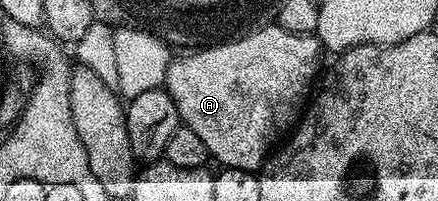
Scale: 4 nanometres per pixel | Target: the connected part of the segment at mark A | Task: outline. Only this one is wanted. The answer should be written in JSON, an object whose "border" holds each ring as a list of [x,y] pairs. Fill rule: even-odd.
{"border":[[[269,26],[257,31],[257,36],[249,35],[239,40],[213,44],[211,48],[182,54],[179,60],[178,57],[171,59],[164,87],[172,102],[176,102],[179,121],[204,141],[211,157],[215,161],[218,159],[222,168],[239,168],[257,173],[267,159],[266,147],[274,143],[277,145],[303,115],[308,97],[323,71],[322,56],[324,49],[317,35],[301,36],[277,26]]]}

